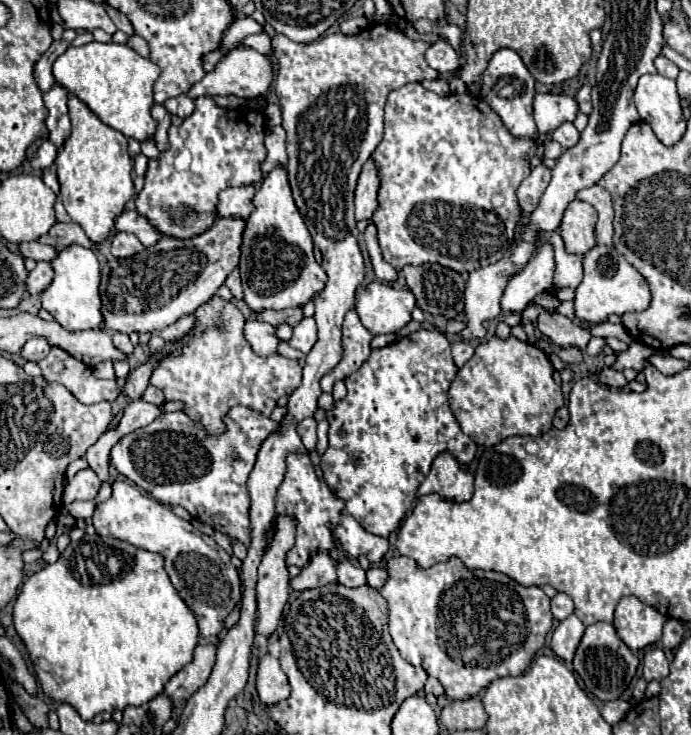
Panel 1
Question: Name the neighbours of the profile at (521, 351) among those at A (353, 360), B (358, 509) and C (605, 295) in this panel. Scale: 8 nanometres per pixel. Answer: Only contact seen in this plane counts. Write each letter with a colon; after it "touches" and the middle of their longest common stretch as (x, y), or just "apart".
A: apart
B: touches (454, 415)
C: apart

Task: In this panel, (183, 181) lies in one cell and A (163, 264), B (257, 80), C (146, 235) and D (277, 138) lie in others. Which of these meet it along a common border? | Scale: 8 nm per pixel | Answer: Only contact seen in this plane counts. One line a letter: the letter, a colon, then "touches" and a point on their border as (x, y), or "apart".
A: touches (192, 236)
B: touches (204, 96)
C: touches (150, 221)
D: touches (265, 152)

